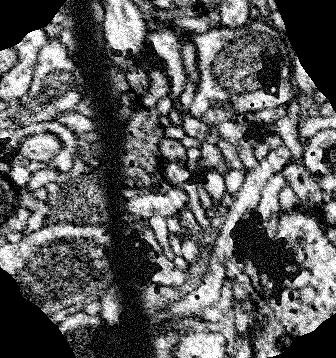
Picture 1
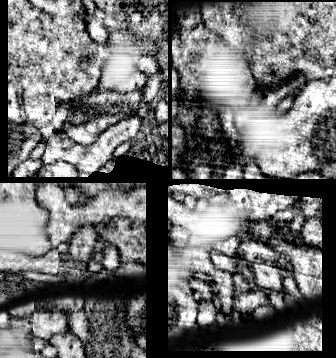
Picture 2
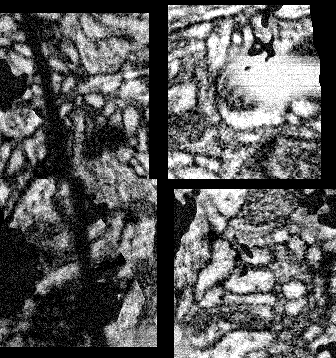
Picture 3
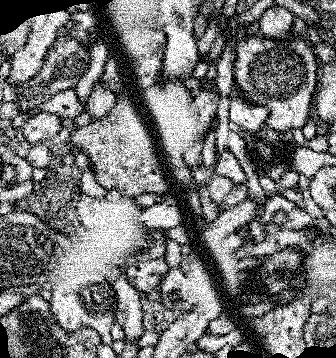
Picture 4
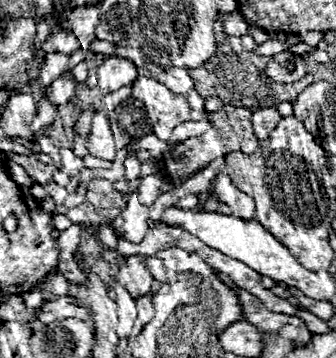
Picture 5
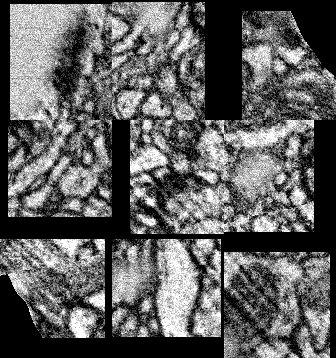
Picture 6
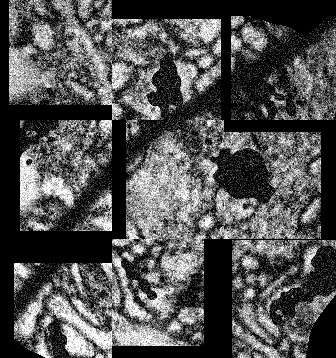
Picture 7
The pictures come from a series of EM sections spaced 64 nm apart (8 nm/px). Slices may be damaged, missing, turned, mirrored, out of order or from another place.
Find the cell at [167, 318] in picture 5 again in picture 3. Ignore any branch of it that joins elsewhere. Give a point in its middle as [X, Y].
[35, 228]

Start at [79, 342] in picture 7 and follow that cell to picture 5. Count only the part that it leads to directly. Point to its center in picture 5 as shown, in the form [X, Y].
[18, 113]

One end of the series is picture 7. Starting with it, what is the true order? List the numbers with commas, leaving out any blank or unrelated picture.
7, 2, 3, 4, 1, 6, 5

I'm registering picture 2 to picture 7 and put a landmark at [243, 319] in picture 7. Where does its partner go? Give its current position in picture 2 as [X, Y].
[213, 279]

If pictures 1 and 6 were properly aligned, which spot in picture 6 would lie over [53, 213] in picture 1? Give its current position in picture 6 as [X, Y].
[276, 152]

